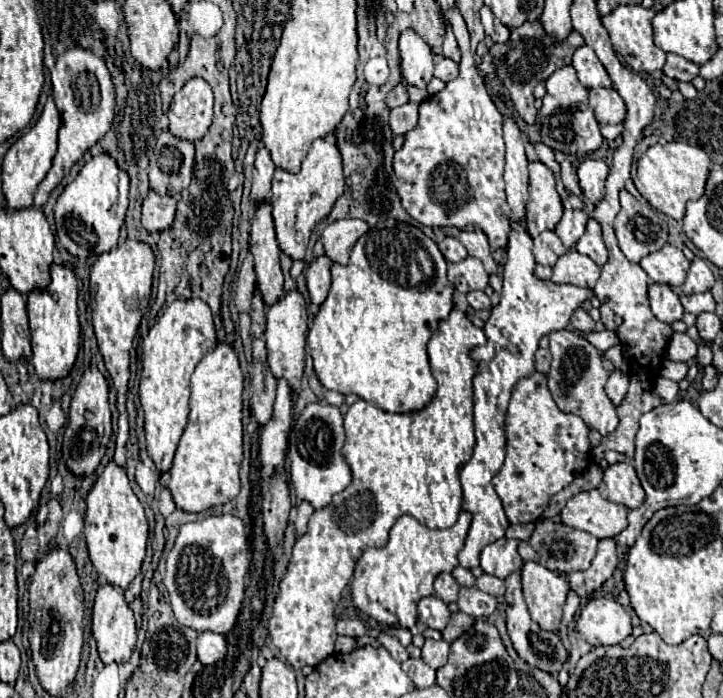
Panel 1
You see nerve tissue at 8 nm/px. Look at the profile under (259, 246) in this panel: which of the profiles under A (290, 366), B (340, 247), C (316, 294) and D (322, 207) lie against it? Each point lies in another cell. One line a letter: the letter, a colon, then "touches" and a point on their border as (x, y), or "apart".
A: touches (277, 301)
B: apart
C: apart
D: touches (273, 227)

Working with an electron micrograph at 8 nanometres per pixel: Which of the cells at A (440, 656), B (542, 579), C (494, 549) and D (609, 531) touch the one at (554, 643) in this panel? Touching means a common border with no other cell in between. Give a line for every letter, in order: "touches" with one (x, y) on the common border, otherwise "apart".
A: apart
B: touches (528, 610)
C: touches (512, 573)
D: apart

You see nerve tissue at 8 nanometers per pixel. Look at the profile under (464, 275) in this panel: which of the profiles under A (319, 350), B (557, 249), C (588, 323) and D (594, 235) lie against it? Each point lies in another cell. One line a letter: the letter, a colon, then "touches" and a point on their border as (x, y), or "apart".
A: touches (448, 278)
B: apart
C: apart
D: apart

